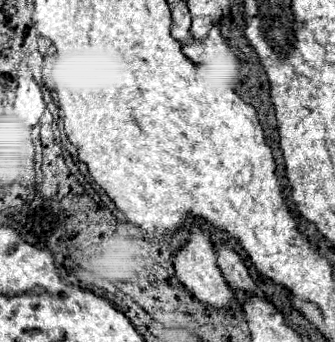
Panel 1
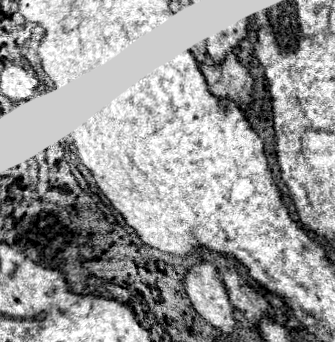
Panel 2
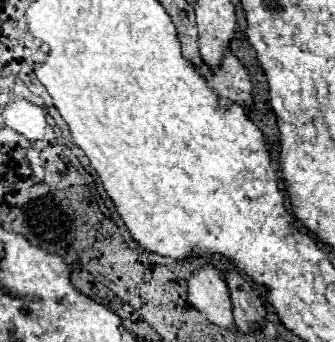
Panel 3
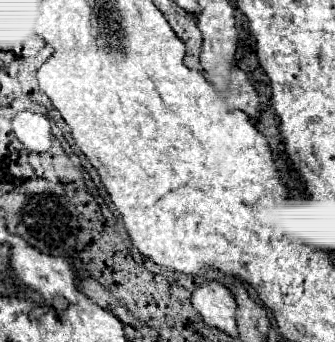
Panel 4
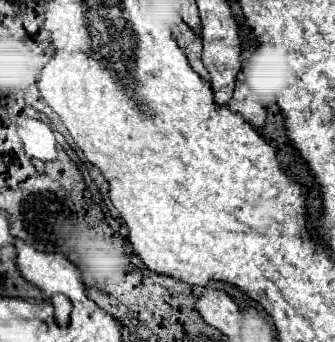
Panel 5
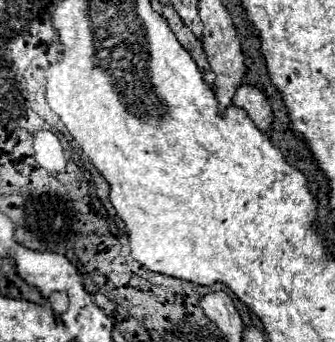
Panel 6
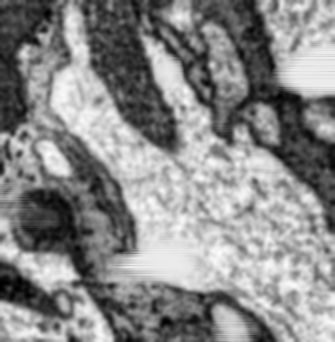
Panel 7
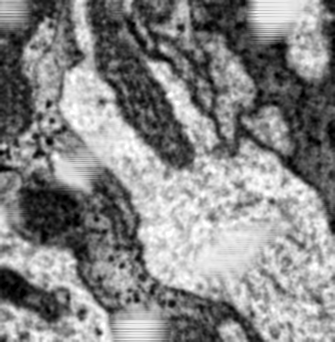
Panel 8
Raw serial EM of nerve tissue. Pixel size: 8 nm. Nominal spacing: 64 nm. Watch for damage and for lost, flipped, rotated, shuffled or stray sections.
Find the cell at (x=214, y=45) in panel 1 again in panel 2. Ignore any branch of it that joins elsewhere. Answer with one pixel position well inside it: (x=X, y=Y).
(x=231, y=80)

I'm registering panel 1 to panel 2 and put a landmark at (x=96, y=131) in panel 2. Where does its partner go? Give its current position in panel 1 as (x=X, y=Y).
(x=88, y=114)

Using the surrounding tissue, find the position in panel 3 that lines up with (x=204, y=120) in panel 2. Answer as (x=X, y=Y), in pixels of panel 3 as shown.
(x=195, y=104)

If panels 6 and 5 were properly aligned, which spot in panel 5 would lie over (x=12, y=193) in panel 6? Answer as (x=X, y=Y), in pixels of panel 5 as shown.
(x=7, y=191)

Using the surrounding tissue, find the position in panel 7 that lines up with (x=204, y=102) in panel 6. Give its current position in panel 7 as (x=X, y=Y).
(x=200, y=108)

